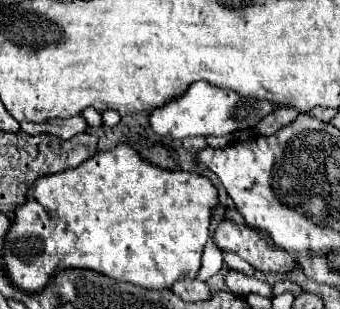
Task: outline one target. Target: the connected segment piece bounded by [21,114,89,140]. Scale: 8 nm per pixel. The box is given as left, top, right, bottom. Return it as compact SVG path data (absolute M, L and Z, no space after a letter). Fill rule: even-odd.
M79 114L79 116L73 116L73 118L53 118L53 120L47 120L47 122L25 122L21 124L21 130L25 134L41 134L41 132L49 132L57 138L71 138L75 134L81 134L81 132L87 132L87 122L85 118Z

